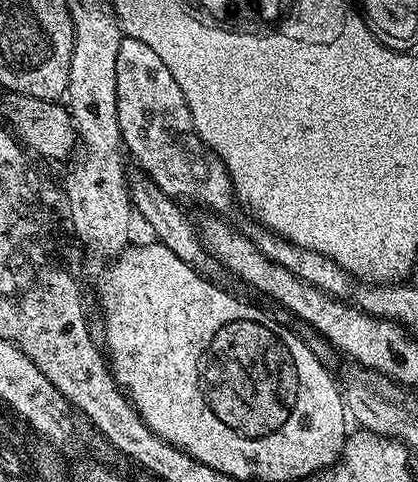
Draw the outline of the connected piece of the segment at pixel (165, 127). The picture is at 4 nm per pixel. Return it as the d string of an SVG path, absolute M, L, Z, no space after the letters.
M123 36L120 51L116 51L116 99L125 152L134 156L133 164L143 169L164 195L175 203L199 205L206 209L202 211L209 211L214 215L226 215L230 208L235 208L234 184L224 163L200 139L194 126L192 111L188 107L188 99L184 99L184 91L180 91L180 83L172 79L172 71L164 67L164 59L150 41Z

